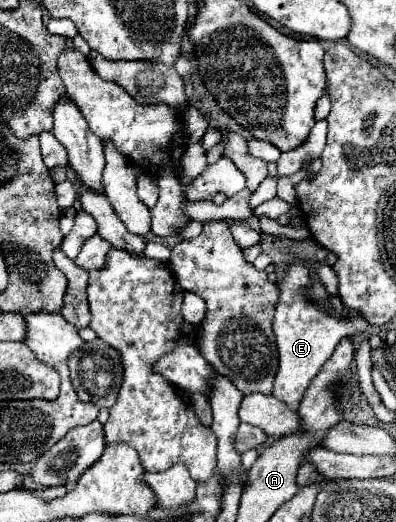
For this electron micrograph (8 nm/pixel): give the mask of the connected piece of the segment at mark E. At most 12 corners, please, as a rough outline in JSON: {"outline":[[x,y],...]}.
{"outline":[[309,270],[281,280],[273,334],[273,396],[297,412],[343,336],[367,334],[313,308]]}

